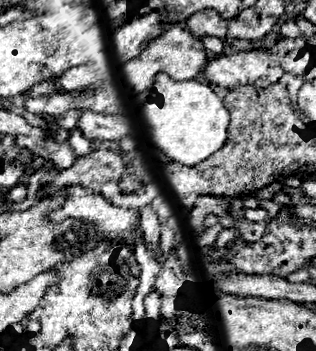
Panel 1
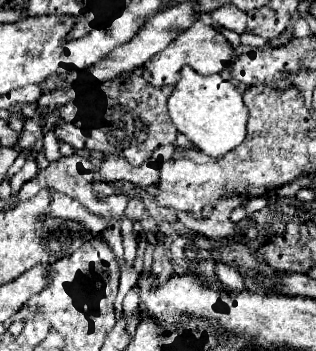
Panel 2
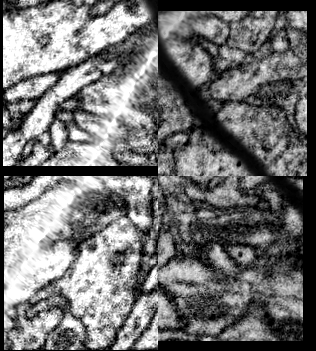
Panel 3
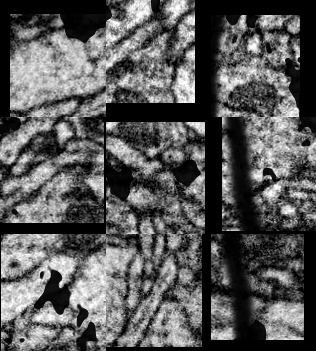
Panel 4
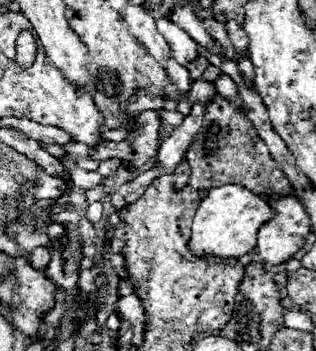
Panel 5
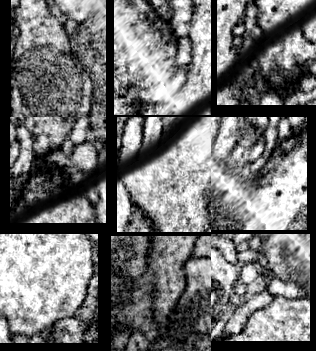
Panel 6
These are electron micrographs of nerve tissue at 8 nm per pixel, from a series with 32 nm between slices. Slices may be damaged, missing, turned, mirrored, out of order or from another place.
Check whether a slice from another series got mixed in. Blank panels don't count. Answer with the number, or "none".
6

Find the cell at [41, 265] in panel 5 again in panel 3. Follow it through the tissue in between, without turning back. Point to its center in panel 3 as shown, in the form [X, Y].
[247, 257]

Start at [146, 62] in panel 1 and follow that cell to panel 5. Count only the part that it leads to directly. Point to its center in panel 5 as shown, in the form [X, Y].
[280, 239]

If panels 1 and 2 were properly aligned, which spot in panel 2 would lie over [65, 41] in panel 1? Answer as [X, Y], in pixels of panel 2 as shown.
[40, 47]

